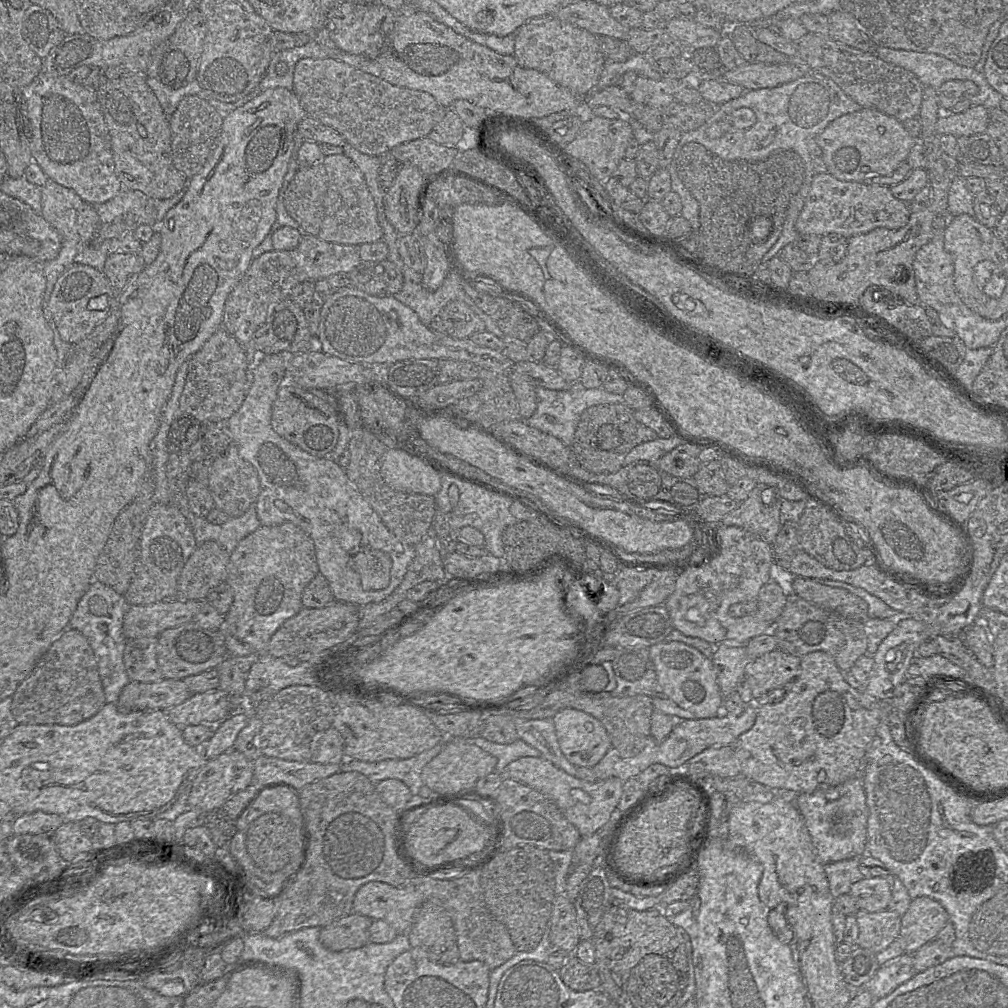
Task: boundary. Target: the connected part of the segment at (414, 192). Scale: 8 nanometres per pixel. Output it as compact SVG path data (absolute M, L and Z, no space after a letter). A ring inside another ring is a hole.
M401 165L392 186L384 196L384 211L399 236L414 232L422 213L419 195L425 180L413 165Z

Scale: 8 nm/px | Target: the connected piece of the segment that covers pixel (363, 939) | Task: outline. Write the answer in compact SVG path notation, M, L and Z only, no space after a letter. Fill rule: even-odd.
M351 913L321 928L320 942L330 951L357 949L369 942L369 929L373 919Z

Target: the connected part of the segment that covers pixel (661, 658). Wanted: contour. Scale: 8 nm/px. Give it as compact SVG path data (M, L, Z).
M660 642L648 648L657 675L652 704L654 709L676 720L714 718L722 711L724 697L717 682L717 670L711 658L682 642Z

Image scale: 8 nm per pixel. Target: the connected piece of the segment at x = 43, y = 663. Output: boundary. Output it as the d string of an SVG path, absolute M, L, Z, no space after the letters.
M67 628L12 695L12 715L18 724L75 725L95 715L105 704L97 662L87 639Z

